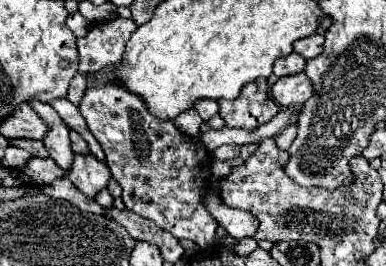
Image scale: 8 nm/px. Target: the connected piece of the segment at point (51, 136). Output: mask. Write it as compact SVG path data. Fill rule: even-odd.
M28 101L28 103L32 103L34 109L38 109L38 113L46 117L46 121L50 121L50 133L44 137L44 145L50 157L56 161L56 165L68 173L72 167L72 159L74 159L74 151L70 147L70 137L68 137L68 127L48 103L40 103L40 101Z

